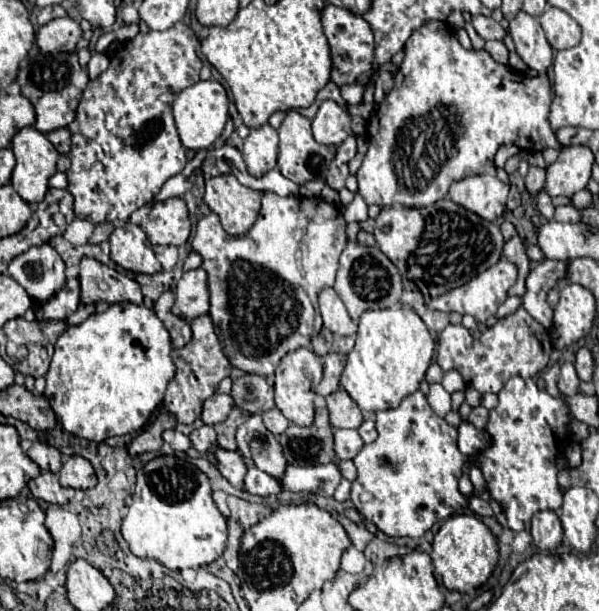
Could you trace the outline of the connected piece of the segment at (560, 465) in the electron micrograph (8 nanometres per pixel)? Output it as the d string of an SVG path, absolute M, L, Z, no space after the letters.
M512 377L498 393L498 399L500 403L490 411L490 419L486 425L492 443L478 455L478 461L484 473L486 491L504 509L508 517L508 527L518 533L526 529L526 521L530 521L534 513L542 509L556 511L562 505L562 493L560 493L562 489L560 485L556 485L556 477L560 471L568 467L560 441L566 437L566 433L570 433L568 423L572 421L572 411L562 397L552 397L546 389L538 389L532 379L522 379L522 377Z

